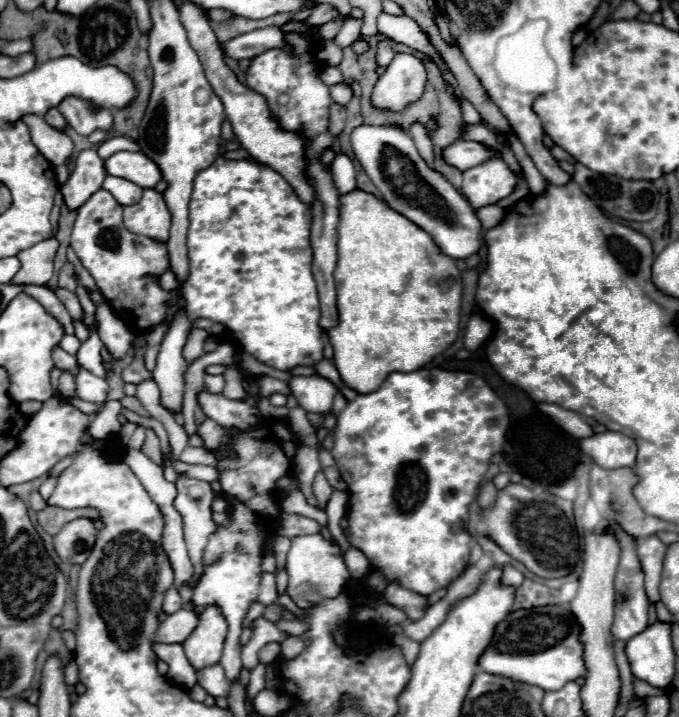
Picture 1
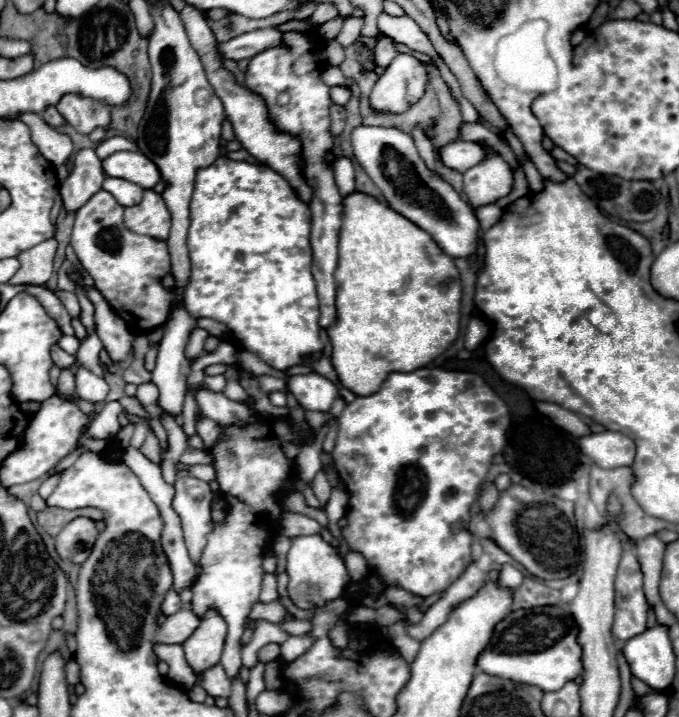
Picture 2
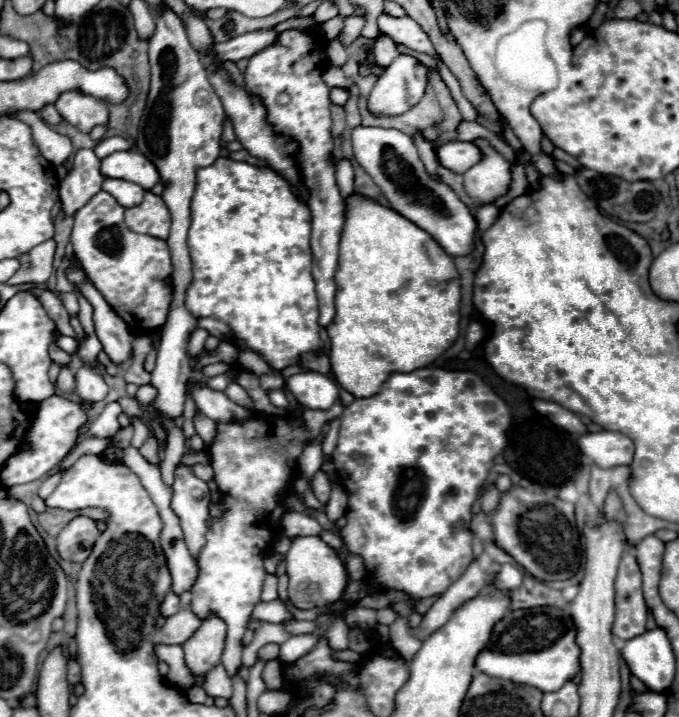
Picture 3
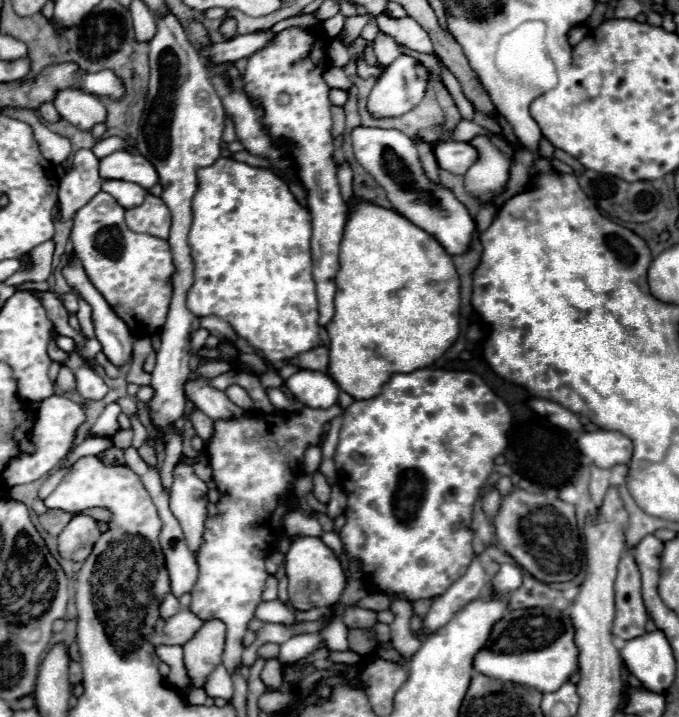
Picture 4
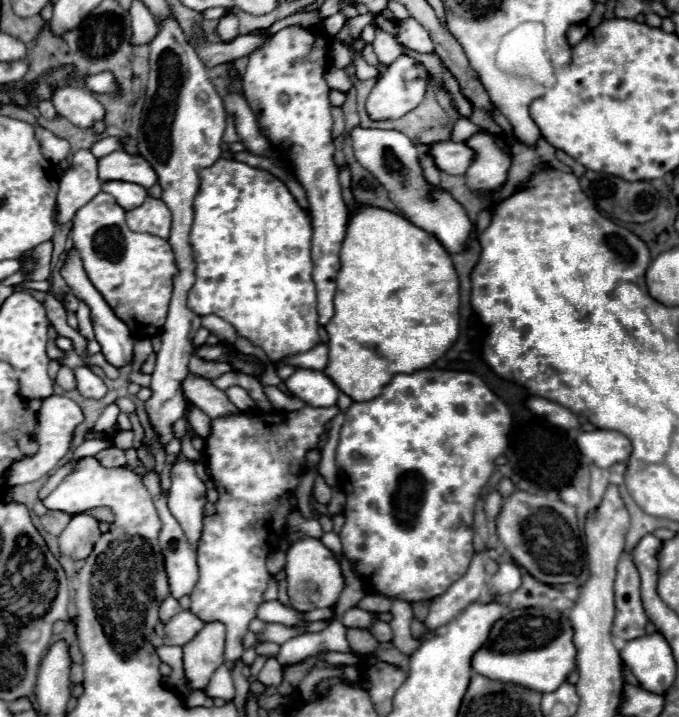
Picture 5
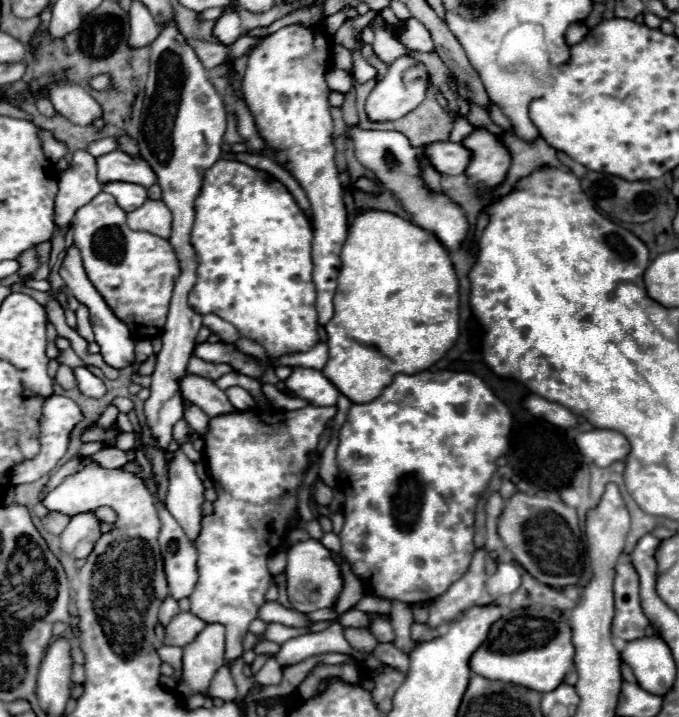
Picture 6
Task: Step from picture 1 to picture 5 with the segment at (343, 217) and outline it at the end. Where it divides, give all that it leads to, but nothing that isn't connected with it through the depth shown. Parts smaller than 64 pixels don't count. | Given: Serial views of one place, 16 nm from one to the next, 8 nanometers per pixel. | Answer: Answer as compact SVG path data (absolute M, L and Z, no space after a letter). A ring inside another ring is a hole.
M358 206L352 212L340 250L336 284L336 314L326 324L330 336L330 360L324 374L330 376L352 400L376 398L396 372L416 372L432 366L458 338L460 282L452 258L432 234L416 228L396 212L376 206Z

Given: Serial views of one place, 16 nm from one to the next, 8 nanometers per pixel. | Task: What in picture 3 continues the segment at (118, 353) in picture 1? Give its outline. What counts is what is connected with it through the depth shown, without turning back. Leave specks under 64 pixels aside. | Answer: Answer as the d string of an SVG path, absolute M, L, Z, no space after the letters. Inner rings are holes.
M74 266L68 270L68 280L76 284L78 290L90 300L94 306L94 326L96 326L96 336L100 338L106 354L114 364L124 362L132 354L132 340L134 336L130 334L126 322L110 308L110 304L104 300L104 296L86 282L86 276L82 268Z

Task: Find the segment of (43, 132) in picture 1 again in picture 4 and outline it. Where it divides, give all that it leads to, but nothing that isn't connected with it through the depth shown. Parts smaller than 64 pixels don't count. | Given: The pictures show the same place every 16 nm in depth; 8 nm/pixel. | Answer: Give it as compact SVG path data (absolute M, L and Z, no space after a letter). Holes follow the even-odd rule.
M24 110L24 112L8 112L8 116L18 118L18 120L22 120L22 122L32 126L34 140L38 142L42 156L46 160L50 160L52 164L58 166L58 164L62 164L70 156L70 152L72 152L70 140L60 136L60 134L56 134L56 132L52 132L50 128L46 128L34 112L28 112L28 110Z

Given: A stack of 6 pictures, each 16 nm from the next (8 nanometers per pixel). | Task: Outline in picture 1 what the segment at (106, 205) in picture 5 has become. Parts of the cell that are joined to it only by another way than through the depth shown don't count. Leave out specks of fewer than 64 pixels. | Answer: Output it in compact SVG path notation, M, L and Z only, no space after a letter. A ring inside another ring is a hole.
M104 188L94 192L78 208L72 230L72 250L96 280L102 296L136 334L144 334L154 324L164 320L170 292L162 290L154 276L160 276L170 266L166 244L158 244L146 236L134 236L128 232L122 224L122 206Z

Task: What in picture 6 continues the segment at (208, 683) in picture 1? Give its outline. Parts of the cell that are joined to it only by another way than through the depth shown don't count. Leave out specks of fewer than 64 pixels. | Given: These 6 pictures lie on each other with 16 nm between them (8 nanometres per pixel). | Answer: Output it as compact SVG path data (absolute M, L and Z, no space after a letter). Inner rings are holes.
M220 666L216 674L212 676L210 688L208 688L210 698L222 698L222 700L234 700L236 698L236 686L230 676L230 670L226 666Z

